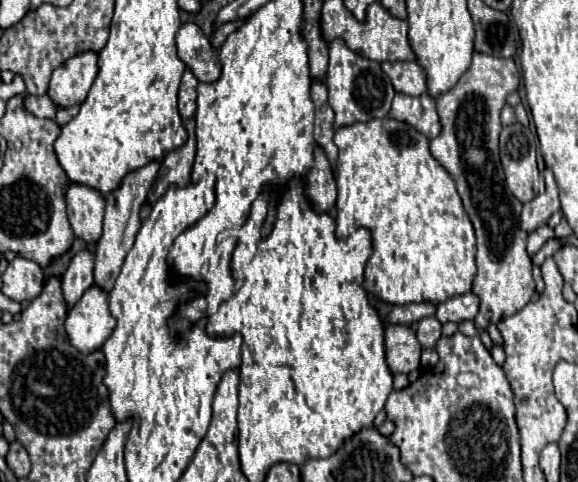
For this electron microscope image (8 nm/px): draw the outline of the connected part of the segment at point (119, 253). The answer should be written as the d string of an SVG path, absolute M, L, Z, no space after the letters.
M151 161L145 167L129 171L129 175L125 175L125 179L121 179L121 185L115 191L111 191L105 199L107 207L105 207L103 235L97 241L97 249L95 249L95 283L99 287L103 287L105 291L109 291L113 287L113 283L121 271L121 265L125 261L125 255L133 247L135 235L141 227L139 209L141 209L141 203L145 203L145 199L147 199L147 193L157 177L159 167L161 167L159 161Z

